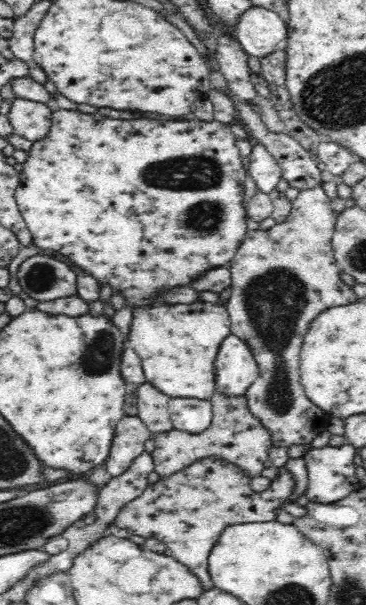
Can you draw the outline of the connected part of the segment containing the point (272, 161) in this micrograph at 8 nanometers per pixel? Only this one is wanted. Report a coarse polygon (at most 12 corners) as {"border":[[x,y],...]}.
{"border":[[253,143],[249,177],[257,191],[277,187],[282,170],[262,145]]}

